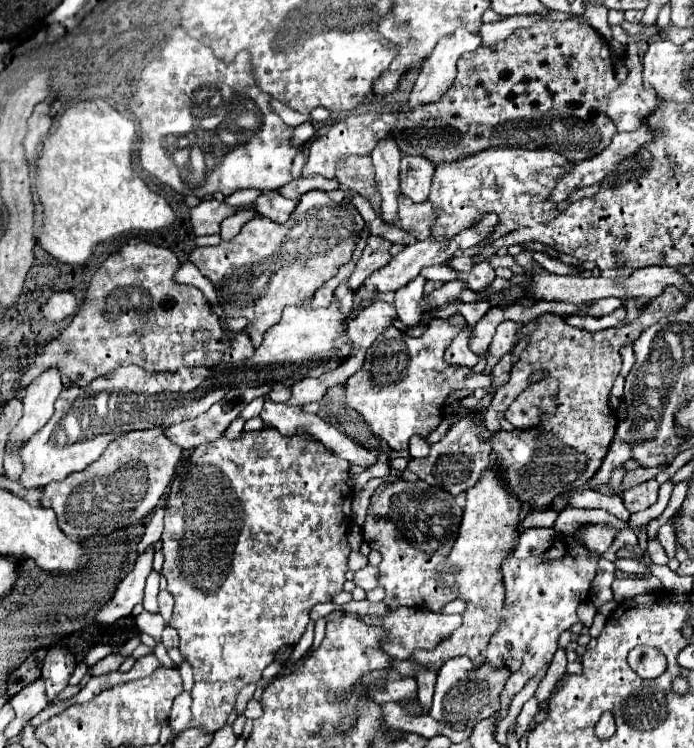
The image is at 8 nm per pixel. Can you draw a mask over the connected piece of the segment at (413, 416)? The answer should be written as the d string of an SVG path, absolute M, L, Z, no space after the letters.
M454 313L446 319L432 319L420 337L408 337L396 327L388 327L368 347L360 371L346 381L346 403L356 409L372 433L384 439L394 451L408 449L410 437L426 437L442 421L446 397L456 389L486 389L492 385L492 373L474 371L472 367L448 365L444 351L462 329L464 317Z

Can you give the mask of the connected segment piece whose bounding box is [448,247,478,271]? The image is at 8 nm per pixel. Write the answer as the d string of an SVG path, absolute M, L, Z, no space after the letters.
M478 247L472 249L472 251L456 251L454 253L454 259L450 259L448 265L452 269L456 269L456 271L470 271L472 265L474 265L474 263L470 263L470 257L476 255L476 251L478 251Z

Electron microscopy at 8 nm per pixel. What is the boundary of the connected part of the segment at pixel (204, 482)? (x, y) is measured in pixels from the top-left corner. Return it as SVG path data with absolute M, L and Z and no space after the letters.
M264 427L262 431L242 431L238 439L228 439L228 437L218 437L212 443L204 443L192 451L188 457L188 467L182 467L174 481L170 483L170 493L166 499L166 517L164 517L164 533L162 533L162 553L164 553L164 577L168 581L168 591L172 593L176 605L174 613L170 619L170 625L178 631L180 635L180 651L182 655L190 661L194 669L194 689L192 689L192 721L190 727L200 727L204 731L218 731L220 727L226 725L232 709L234 709L234 699L238 691L246 683L260 681L264 667L268 667L274 661L274 653L280 647L296 645L298 639L302 637L306 625L308 625L308 615L310 609L316 603L330 601L336 593L342 591L344 585L344 573L348 571L348 541L346 541L346 531L352 521L350 517L350 499L352 499L352 489L346 485L348 479L348 467L344 459L338 459L336 455L330 455L322 443L314 439L304 439L300 435L284 437L274 427Z

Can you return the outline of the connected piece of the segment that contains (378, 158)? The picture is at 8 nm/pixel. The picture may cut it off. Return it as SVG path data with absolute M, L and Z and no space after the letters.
M384 139L372 151L372 161L376 169L376 189L382 195L382 219L392 225L398 221L398 169L400 169L400 151L392 139Z

